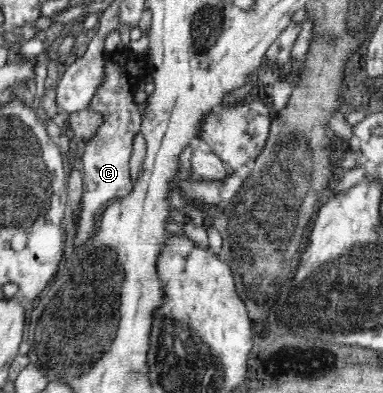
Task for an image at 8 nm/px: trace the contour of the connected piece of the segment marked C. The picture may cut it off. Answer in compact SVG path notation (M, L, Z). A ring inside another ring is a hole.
M111 53L105 57L105 77L101 81L101 87L97 89L95 97L89 103L89 109L99 112L103 116L103 123L97 129L93 137L85 140L84 152L82 153L83 197L81 197L81 211L79 211L79 225L77 225L77 237L75 245L87 245L90 241L91 231L95 231L97 215L105 211L105 205L109 201L127 197L133 191L133 181L130 174L133 138L140 133L142 115L139 106L133 101L135 85L141 81L141 77L147 74L147 53L135 55L133 53Z

